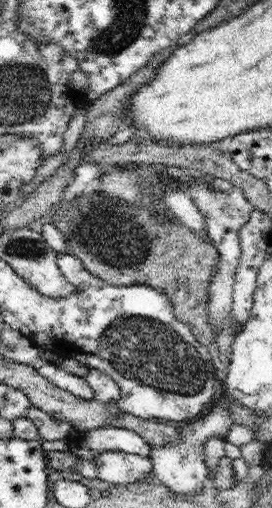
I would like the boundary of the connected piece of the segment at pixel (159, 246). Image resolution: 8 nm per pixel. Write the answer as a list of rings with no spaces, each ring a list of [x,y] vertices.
[[[98,190],[77,195],[69,211],[54,221],[67,244],[67,253],[81,260],[83,267],[108,284],[128,286],[147,284],[165,292],[173,301],[175,317],[185,323],[197,341],[207,348],[216,369],[216,380],[223,385],[230,367],[232,343],[242,330],[233,316],[215,335],[207,320],[209,281],[217,262],[217,248],[209,235],[201,237],[167,209],[153,210],[142,203],[127,203],[104,197]]]

